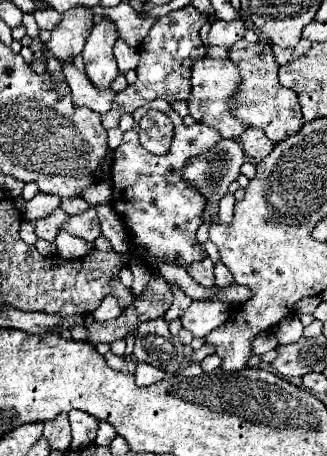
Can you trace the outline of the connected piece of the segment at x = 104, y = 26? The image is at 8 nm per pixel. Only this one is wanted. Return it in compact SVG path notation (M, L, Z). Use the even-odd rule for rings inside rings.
M104 18L100 24L94 26L82 50L86 76L98 90L110 88L110 84L118 76L118 66L112 54L112 46L116 38L118 38L116 26L112 24L110 18Z

